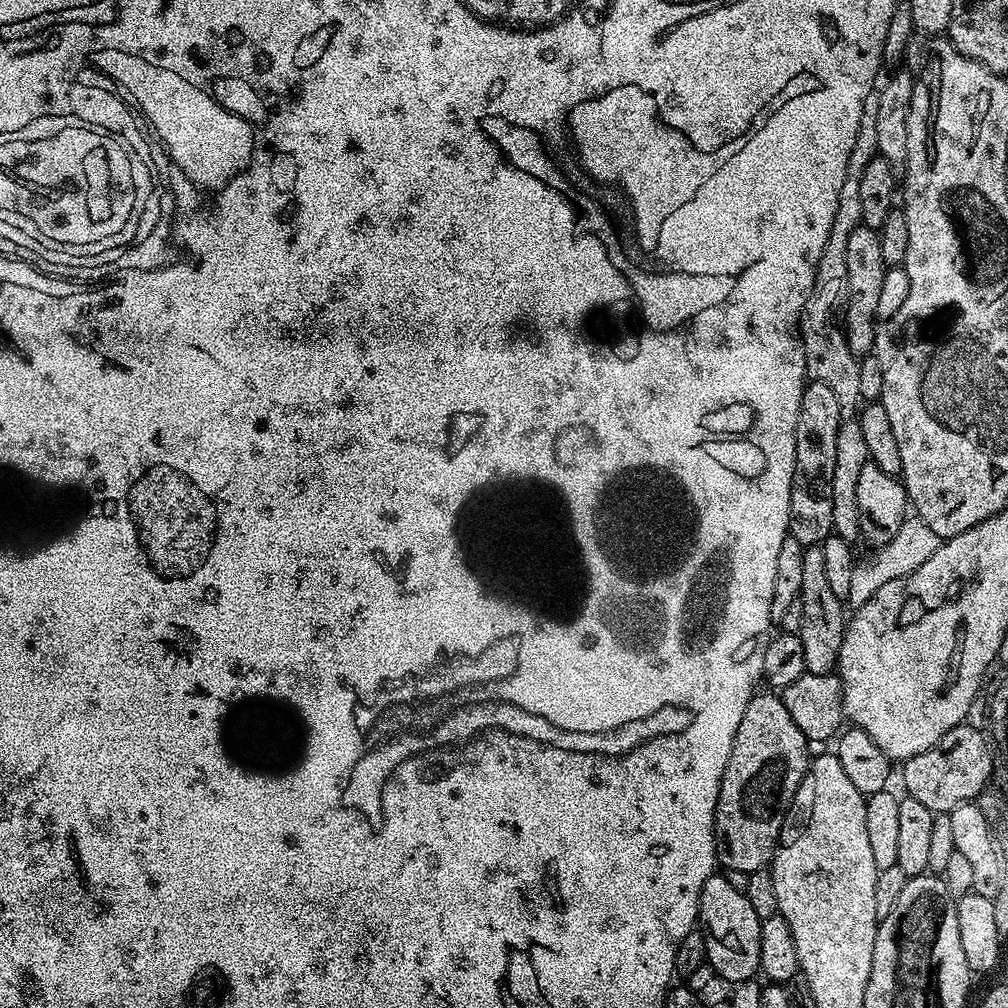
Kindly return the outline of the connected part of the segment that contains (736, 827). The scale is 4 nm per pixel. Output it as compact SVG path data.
M772 690L757 691L742 714L738 734L734 734L734 746L730 750L730 762L726 762L726 774L722 774L722 786L718 790L716 807L716 859L721 869L753 872L768 868L781 843L780 831L788 816L788 807L810 772L810 741L790 718L786 706L779 695Z

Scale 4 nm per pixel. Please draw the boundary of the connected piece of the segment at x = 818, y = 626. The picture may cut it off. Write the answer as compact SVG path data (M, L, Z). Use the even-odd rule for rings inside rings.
M819 546L805 547L799 601L802 606L802 622L798 635L802 642L804 671L827 676L836 668L836 659L840 653L840 639L843 638L846 627L846 608L834 594L834 590L830 590L830 582L826 579L826 566Z

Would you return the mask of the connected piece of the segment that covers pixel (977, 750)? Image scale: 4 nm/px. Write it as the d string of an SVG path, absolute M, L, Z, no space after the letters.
M965 722L950 729L930 750L903 761L904 789L933 812L952 812L959 804L975 801L992 780L992 749L987 735Z

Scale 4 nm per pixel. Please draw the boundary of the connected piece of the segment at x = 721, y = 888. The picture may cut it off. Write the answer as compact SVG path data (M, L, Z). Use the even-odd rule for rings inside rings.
M722 874L706 878L700 899L699 923L706 942L706 962L721 981L728 980L727 983L733 985L753 979L760 972L760 921L758 914L754 914L754 906L750 906L750 898L730 886Z

